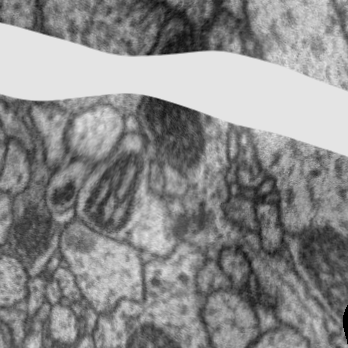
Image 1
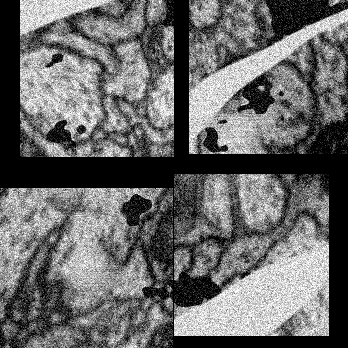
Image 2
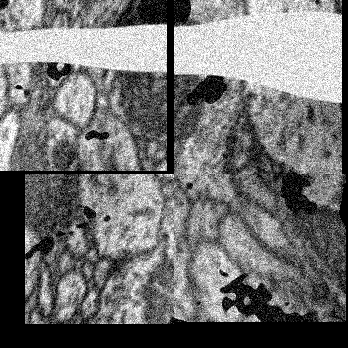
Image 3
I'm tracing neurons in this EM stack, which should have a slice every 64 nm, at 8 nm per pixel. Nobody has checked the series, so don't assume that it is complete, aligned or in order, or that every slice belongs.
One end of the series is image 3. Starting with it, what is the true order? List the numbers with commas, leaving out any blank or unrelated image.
3, 1, 2

